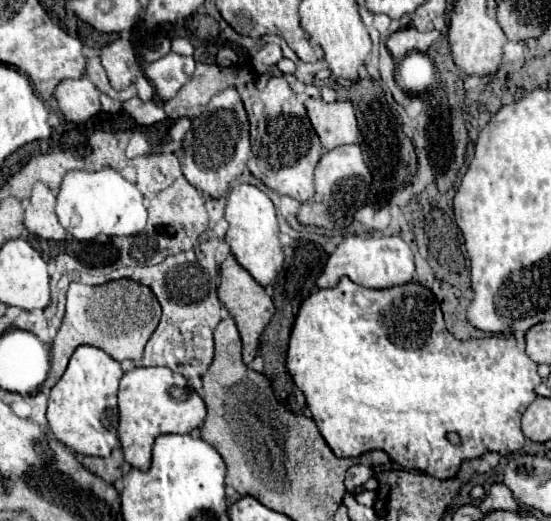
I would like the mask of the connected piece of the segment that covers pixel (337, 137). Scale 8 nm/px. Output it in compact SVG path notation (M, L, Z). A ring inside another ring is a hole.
M306 99L306 111L326 151L358 141L358 125L354 107L348 101L326 103L322 99Z

